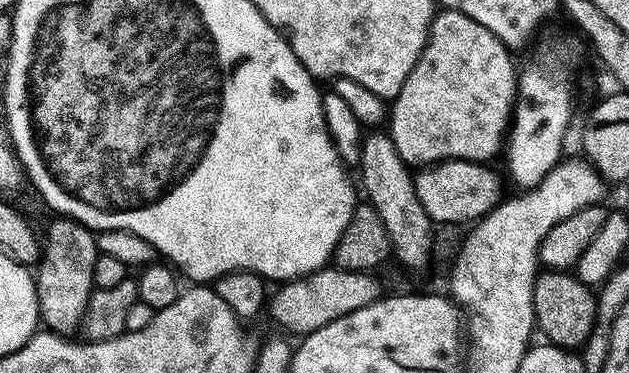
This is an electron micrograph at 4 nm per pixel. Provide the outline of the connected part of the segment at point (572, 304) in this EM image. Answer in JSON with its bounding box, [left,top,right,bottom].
[533,270,597,349]

